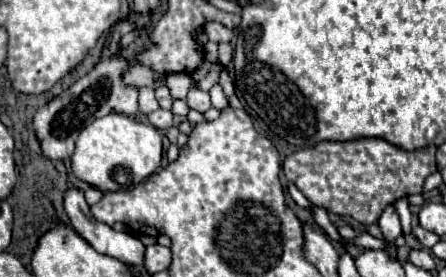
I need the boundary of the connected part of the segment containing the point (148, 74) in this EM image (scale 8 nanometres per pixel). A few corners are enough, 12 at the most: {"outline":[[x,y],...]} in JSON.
{"outline":[[132,65],[124,77],[124,85],[158,87],[164,77],[150,67]]}

